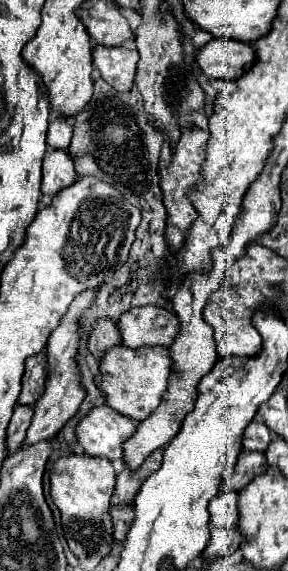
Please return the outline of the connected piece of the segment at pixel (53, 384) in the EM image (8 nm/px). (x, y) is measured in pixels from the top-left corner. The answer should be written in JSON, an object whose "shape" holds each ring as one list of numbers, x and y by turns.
{"shape":[[95,288,81,292,71,308,67,310,67,314,63,316,61,324,53,330,53,334,49,336,47,342,47,380,45,380,45,392,43,396,33,404,33,420,31,426,27,428,27,436,23,446,31,446,37,444,41,440,49,440,53,438,63,426,65,422,77,412,77,408,81,406,83,398,85,398,85,390,79,384,79,370,77,370,77,362,75,362,75,354,77,354,77,344,79,344,79,328,77,328,77,320,83,314,83,310,93,302,95,298]]}

